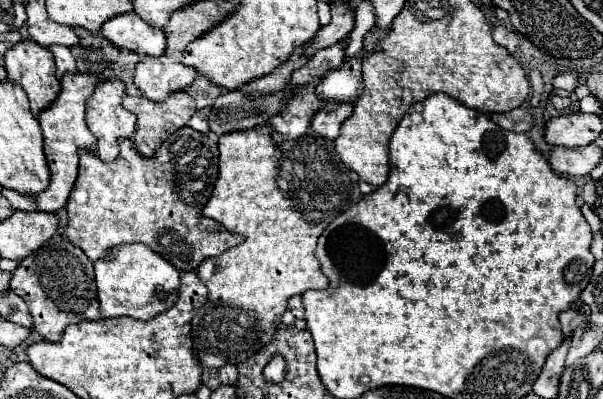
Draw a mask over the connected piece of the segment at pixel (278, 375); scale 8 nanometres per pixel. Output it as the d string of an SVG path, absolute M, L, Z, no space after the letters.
M275 355L275 357L267 363L267 367L263 369L263 377L265 377L265 381L269 381L269 383L281 383L281 381L285 381L285 371L287 371L285 359L283 359L281 355Z

